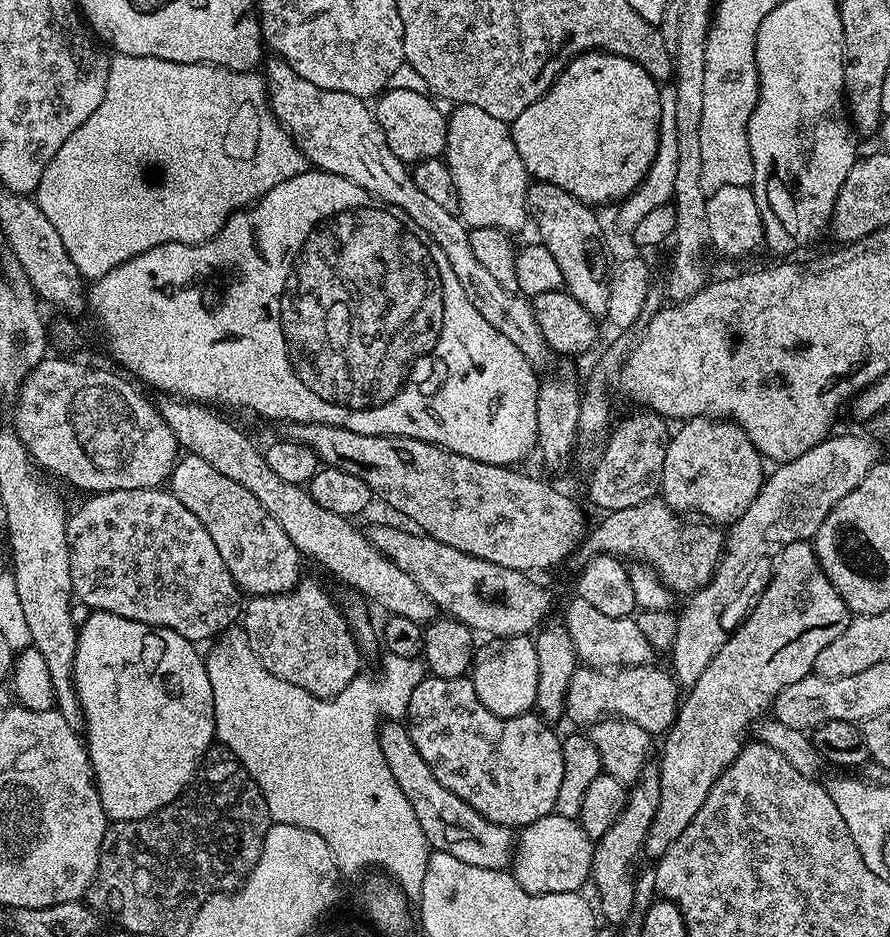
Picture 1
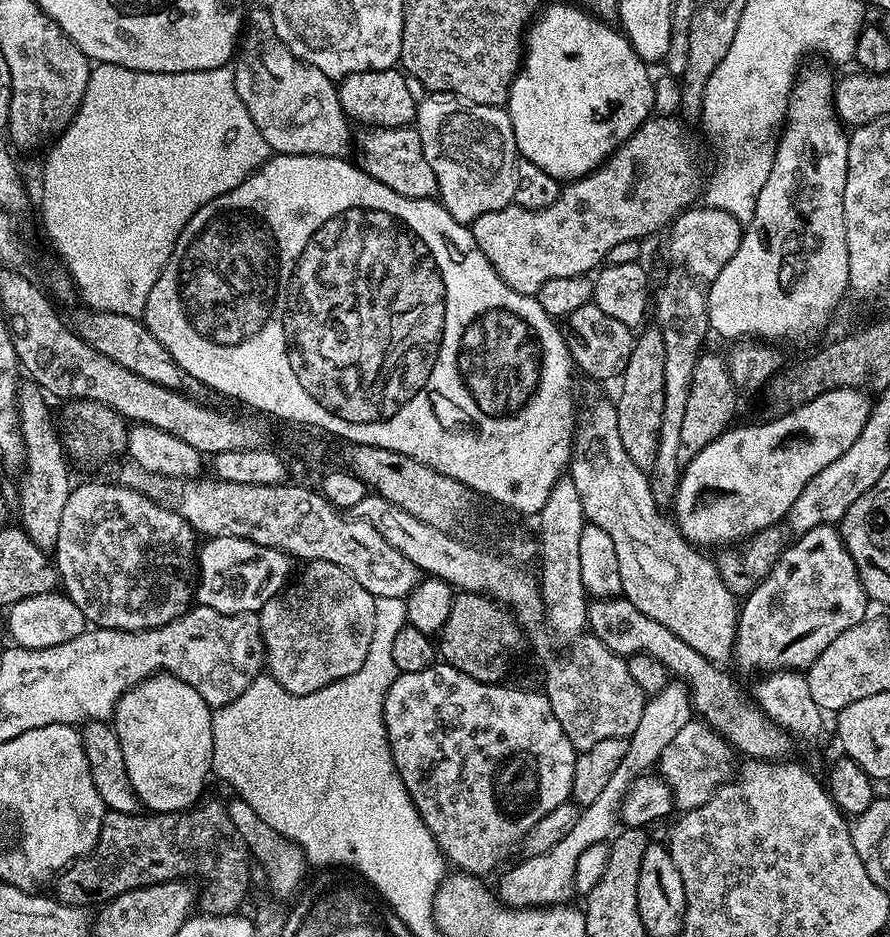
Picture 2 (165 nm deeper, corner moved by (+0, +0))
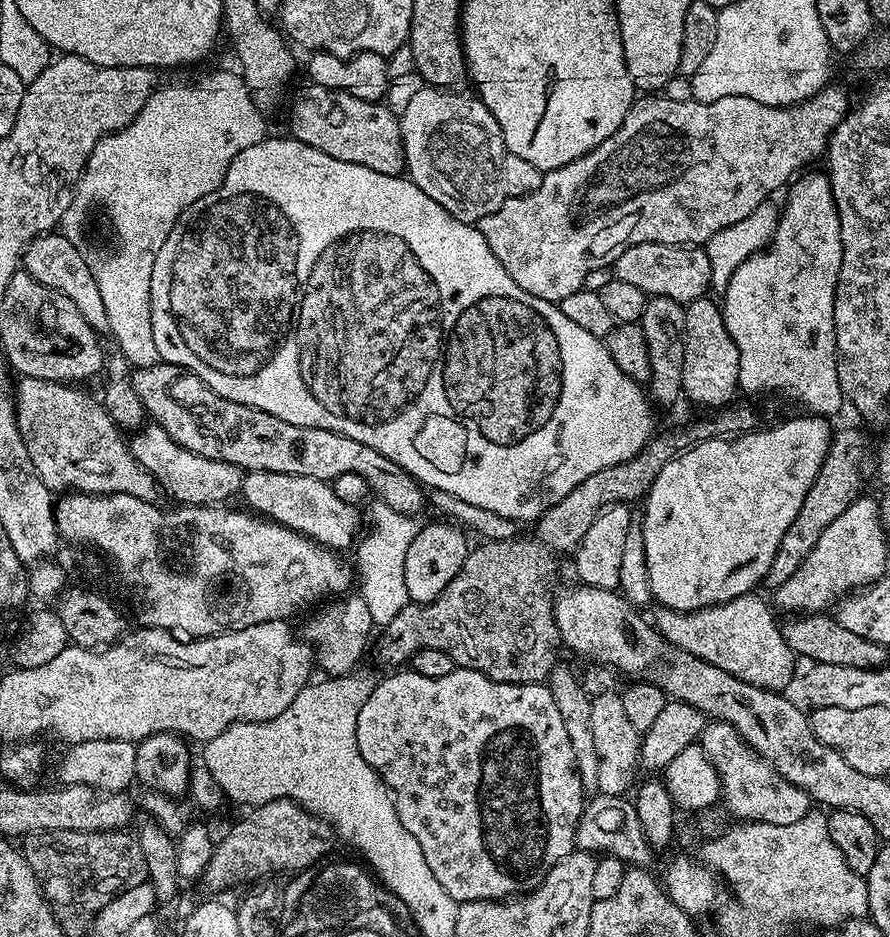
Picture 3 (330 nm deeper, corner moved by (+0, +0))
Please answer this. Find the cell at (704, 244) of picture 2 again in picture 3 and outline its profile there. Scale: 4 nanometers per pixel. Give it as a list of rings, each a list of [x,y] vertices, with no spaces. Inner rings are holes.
[[[654,242],[622,250],[614,265],[614,276],[622,282],[631,282],[632,285],[638,286],[638,290],[642,290],[648,296],[674,298],[685,306],[692,300],[697,300],[699,296],[705,295],[712,282],[710,258],[703,247]]]

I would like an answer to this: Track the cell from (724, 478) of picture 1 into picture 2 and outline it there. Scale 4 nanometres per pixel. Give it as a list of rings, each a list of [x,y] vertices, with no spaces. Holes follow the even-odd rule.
[[[711,350],[698,358],[694,378],[690,382],[690,399],[686,401],[686,415],[682,418],[682,434],[678,437],[678,458],[681,465],[693,460],[707,444],[714,442],[733,427],[736,416],[736,395],[738,389],[728,370],[727,359]]]

